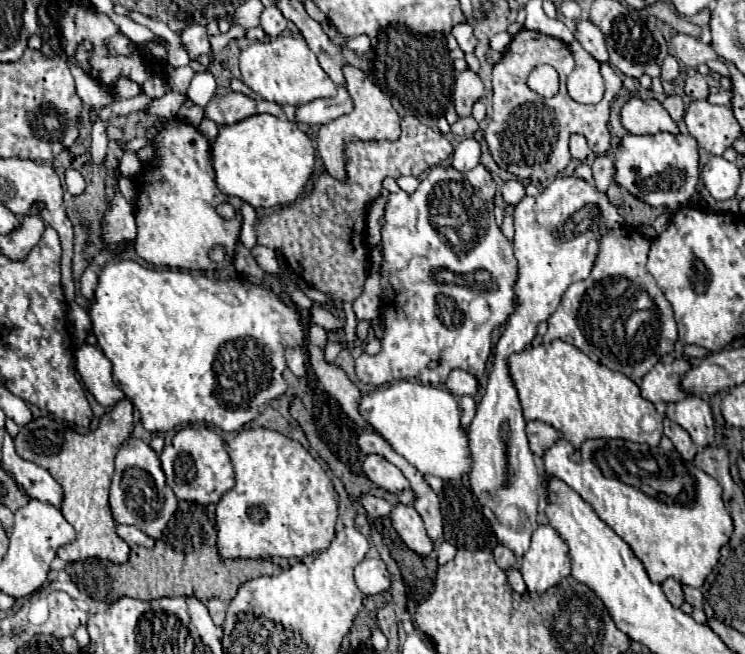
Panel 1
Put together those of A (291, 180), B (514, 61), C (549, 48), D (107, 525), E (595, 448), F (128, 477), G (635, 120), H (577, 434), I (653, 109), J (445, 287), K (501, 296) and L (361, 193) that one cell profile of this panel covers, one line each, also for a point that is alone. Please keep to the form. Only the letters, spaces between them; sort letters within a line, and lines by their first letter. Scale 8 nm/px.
A
B C
D
E
F
G I
H
J K
L

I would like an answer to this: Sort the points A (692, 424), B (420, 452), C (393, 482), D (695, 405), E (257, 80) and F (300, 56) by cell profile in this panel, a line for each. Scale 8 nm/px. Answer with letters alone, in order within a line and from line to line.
A D
B
C
E F

